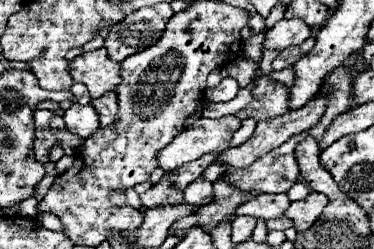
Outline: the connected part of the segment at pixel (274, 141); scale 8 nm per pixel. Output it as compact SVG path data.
M318 94L314 100L310 100L310 102L308 102L304 108L300 108L300 110L292 110L292 112L288 112L288 114L284 114L284 116L278 116L278 118L272 118L272 120L260 120L260 122L256 124L256 130L254 130L252 138L248 138L242 146L228 148L228 150L224 150L222 154L218 154L216 162L220 162L226 170L228 170L228 168L246 168L248 164L252 164L252 162L258 160L260 156L268 154L270 150L274 150L274 148L278 148L280 144L284 144L290 136L300 134L300 132L312 128L312 126L322 118L324 110L326 110L324 94Z

